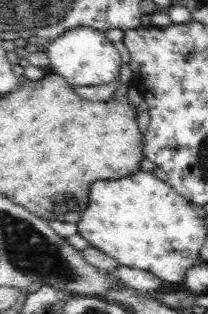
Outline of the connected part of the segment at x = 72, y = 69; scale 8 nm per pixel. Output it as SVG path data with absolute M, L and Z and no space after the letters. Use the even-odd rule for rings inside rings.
M75 26L71 30L63 31L61 36L51 40L46 53L54 72L66 78L66 81L75 87L107 84L109 80L119 76L119 68L123 64L116 45L105 37L102 30L90 26Z

